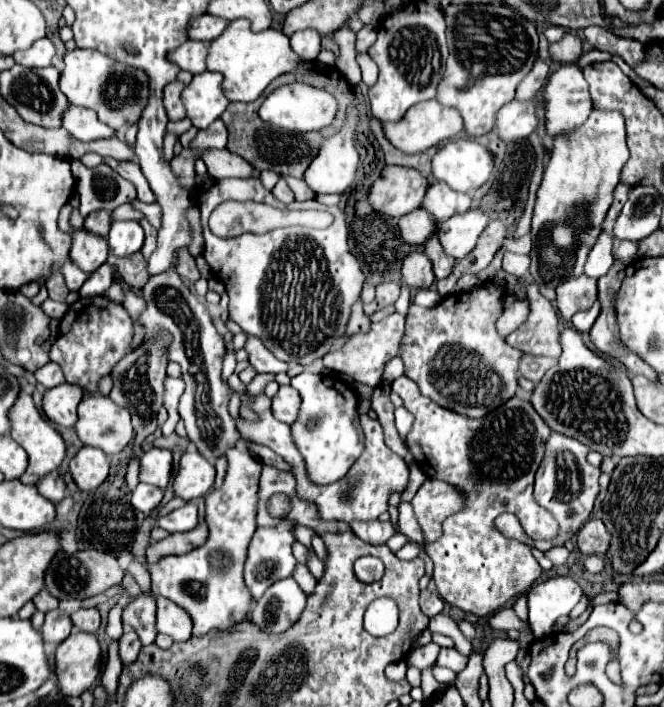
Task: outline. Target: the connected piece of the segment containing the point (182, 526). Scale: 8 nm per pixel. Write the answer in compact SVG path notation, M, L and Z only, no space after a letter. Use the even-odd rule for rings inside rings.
M185 503L181 509L175 509L169 515L159 517L157 525L169 533L191 531L197 525L197 507L193 503Z

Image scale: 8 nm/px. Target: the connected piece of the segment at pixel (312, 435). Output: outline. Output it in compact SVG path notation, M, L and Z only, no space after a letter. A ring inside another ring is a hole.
M303 371L301 375L293 377L291 387L295 387L303 399L297 423L291 425L291 433L305 461L307 477L315 485L331 485L339 481L343 475L347 475L351 463L355 463L357 455L363 451L363 433L357 415L357 395L353 387L345 381L311 371ZM311 415L321 419L315 425L315 429L307 429L305 425Z

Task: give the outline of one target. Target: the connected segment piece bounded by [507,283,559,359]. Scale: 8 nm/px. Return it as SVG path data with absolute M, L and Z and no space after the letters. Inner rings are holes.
M531 283L527 287L527 299L531 313L527 321L507 337L507 343L523 353L559 357L559 321L553 305L539 293L539 287Z

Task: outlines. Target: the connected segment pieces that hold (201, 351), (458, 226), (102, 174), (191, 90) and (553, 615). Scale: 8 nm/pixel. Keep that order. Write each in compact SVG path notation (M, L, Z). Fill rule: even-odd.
M171 269L151 277L143 287L143 299L147 301L147 311L141 315L141 323L147 329L147 339L153 337L159 327L173 335L169 347L169 361L175 361L183 369L183 381L187 389L179 403L179 413L187 427L187 437L197 445L197 451L215 463L225 455L227 449L235 447L241 433L229 415L229 385L221 377L221 359L225 355L223 337L211 323L205 299L193 295L181 277Z
M469 209L443 221L439 227L439 241L443 245L443 251L453 259L463 259L469 251L473 251L487 223L489 217L481 209Z
M71 161L71 171L75 177L75 191L81 197L79 209L117 209L121 203L133 201L133 183L123 179L107 163L101 163L95 169L87 169L81 161Z
M203 71L199 75L193 75L193 81L181 93L187 117L197 129L207 129L229 105L227 97L221 91L221 79L223 75L219 73Z
M551 577L529 591L529 625L535 637L549 635L553 623L579 603L581 585L571 577Z

